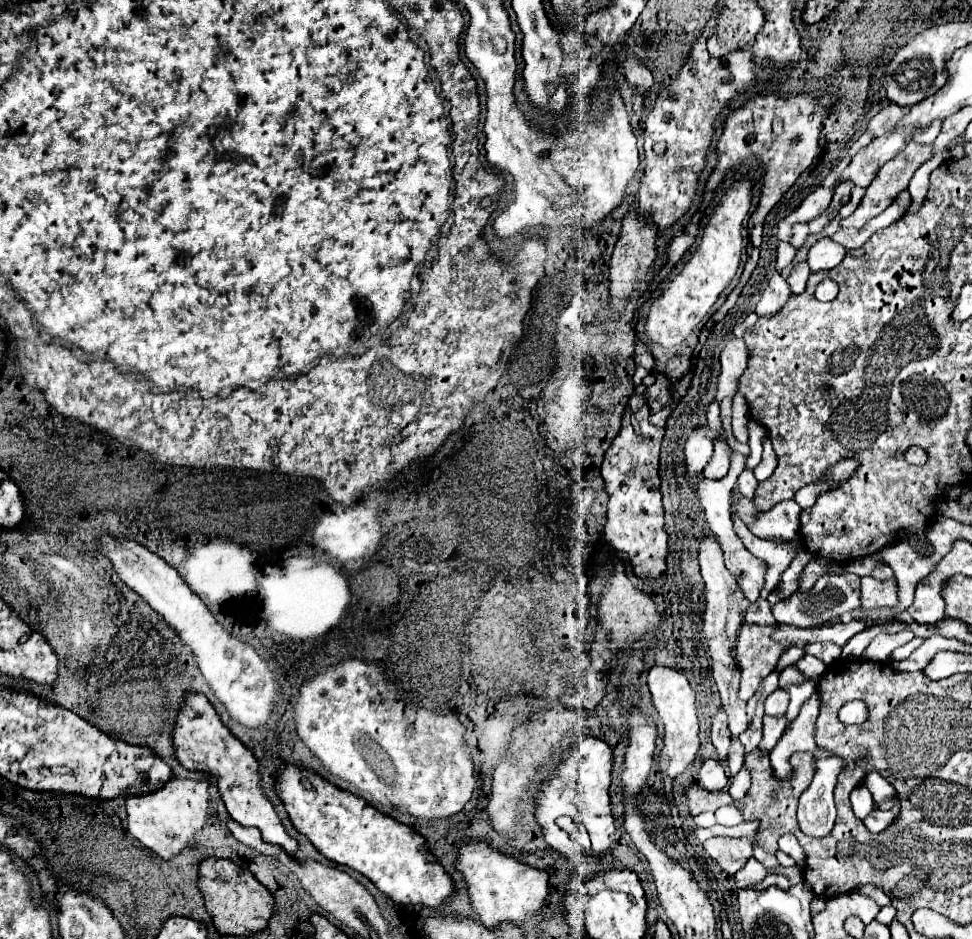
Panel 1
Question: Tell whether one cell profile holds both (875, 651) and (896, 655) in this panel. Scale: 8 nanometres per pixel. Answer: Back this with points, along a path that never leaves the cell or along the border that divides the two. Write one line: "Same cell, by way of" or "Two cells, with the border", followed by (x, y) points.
Two cells, with the border (889, 661), (893, 650), (908, 644), (916, 637)

